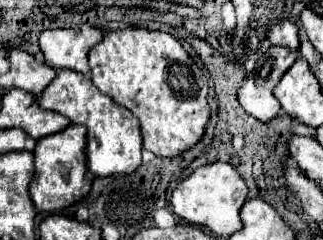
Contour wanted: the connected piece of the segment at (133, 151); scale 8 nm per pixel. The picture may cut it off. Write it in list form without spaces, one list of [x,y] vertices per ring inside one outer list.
[[[61,70],[53,82],[43,90],[39,106],[43,110],[53,110],[65,114],[71,124],[81,124],[87,128],[85,158],[87,168],[95,176],[123,176],[131,174],[141,164],[141,132],[139,120],[127,108],[121,108],[107,94],[101,94],[89,76],[77,74],[73,70]]]

